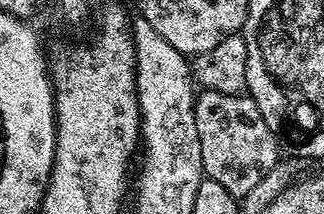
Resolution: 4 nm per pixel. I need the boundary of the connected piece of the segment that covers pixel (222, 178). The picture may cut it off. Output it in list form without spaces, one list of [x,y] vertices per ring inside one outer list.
[[[200,91],[195,98],[195,121],[197,122],[197,138],[201,142],[201,162],[203,163],[203,175],[208,180],[225,186],[229,194],[236,198],[246,198],[249,190],[273,170],[273,166],[280,163],[279,144],[276,133],[272,132],[268,117],[264,109],[255,105],[250,95],[221,94],[220,92]]]

